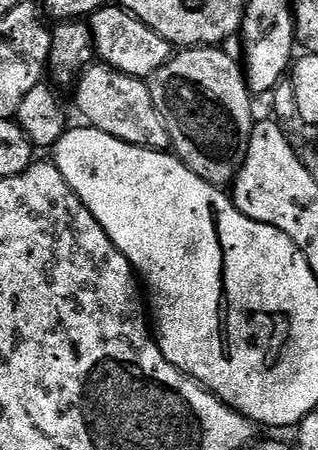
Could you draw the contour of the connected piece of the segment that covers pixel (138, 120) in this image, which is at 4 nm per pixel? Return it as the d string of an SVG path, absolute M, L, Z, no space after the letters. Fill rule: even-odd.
M89 64L80 71L75 82L77 110L84 121L97 130L107 132L124 142L132 142L146 148L165 148L170 145L169 133L162 125L151 100L146 79L132 78L104 64Z

